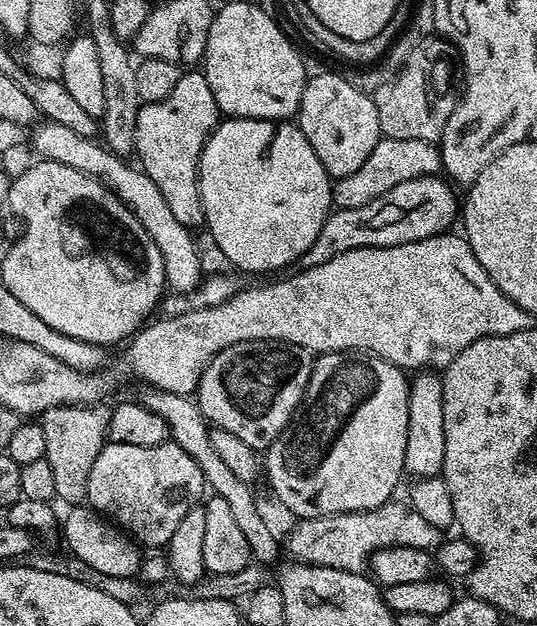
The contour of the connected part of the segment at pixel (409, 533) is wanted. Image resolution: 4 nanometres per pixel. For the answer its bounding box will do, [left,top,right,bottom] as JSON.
[285,499,440,573]

